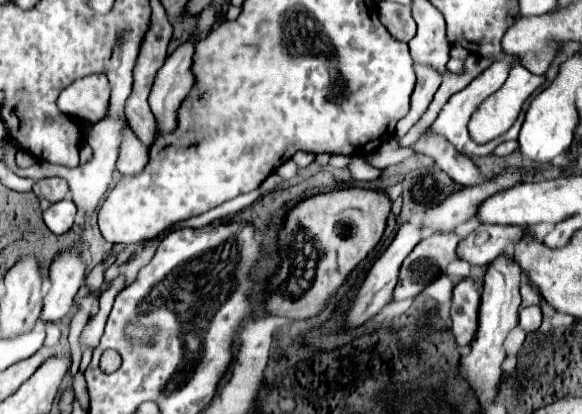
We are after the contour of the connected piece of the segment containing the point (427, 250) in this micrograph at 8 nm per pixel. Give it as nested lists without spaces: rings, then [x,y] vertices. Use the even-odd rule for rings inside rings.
[[[454,232],[432,234],[424,238],[404,260],[400,280],[394,290],[394,300],[418,296],[432,280],[446,274],[452,260],[458,260],[458,244],[462,238]]]

